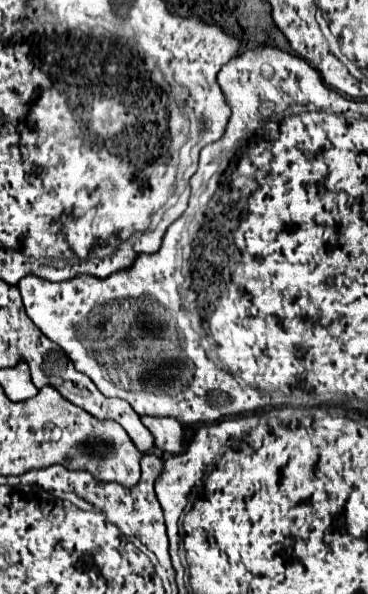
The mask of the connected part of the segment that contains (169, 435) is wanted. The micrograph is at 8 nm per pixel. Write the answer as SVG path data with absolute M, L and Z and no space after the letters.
M142 417L142 423L156 437L156 447L160 447L162 451L168 451L172 455L178 455L184 451L184 431L176 419Z

